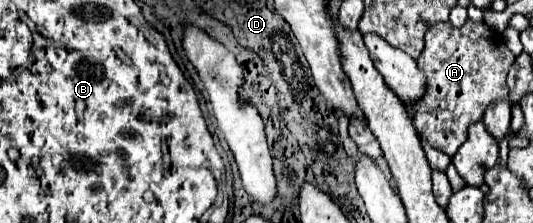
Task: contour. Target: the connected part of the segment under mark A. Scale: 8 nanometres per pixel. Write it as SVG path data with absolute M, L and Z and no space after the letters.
M468 18L462 28L450 22L430 26L426 32L426 48L418 58L418 68L428 78L426 94L418 104L406 108L422 138L440 152L454 156L468 136L468 126L482 118L490 102L508 96L506 74L512 62L514 54L506 48L502 34L484 22L472 22Z

